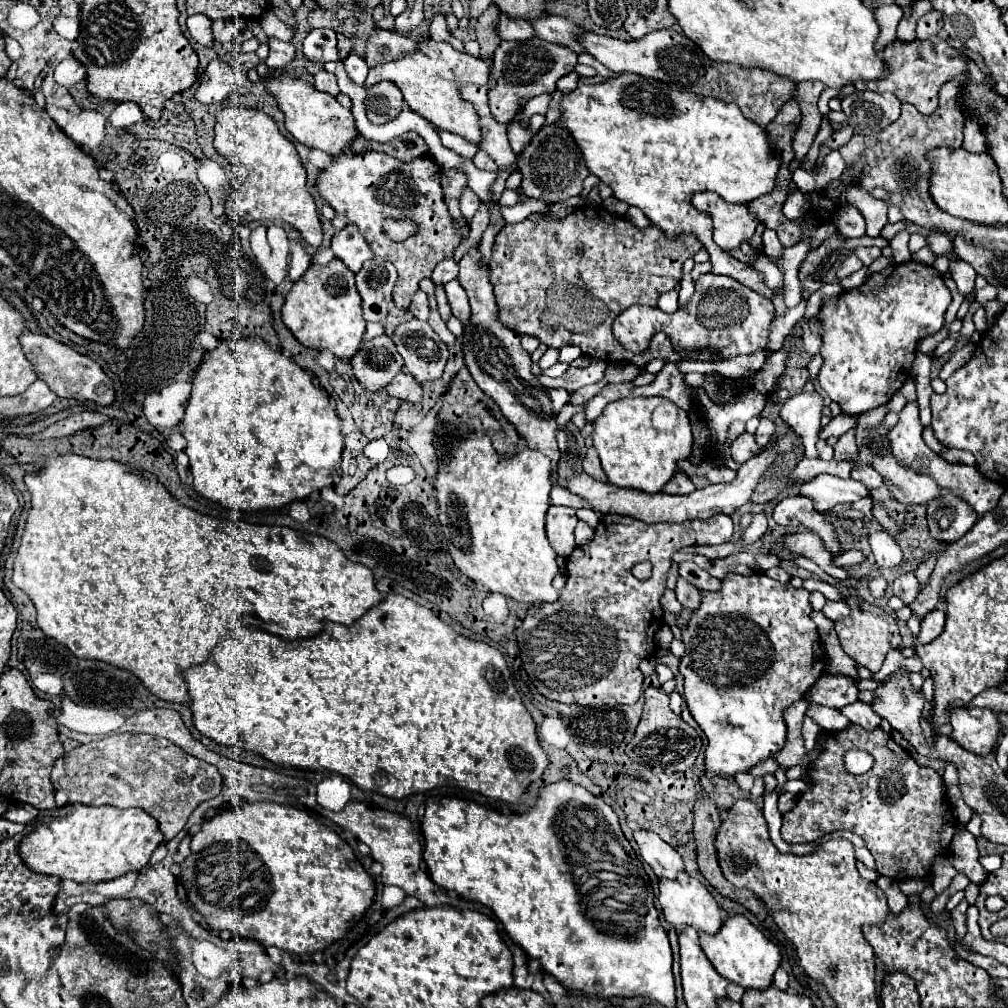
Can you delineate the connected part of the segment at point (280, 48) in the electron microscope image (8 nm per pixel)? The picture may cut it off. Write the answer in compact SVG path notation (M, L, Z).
M269 39L269 47L271 47L271 53L267 57L267 65L269 69L285 69L293 59L295 59L295 47L293 43L285 43L285 41L279 41L279 39Z

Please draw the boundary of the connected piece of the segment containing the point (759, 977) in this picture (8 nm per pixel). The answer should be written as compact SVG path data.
M729 915L715 935L701 933L699 939L703 953L725 979L735 981L743 989L767 989L767 985L771 985L773 973L781 963L781 951L755 925L751 925L745 915Z

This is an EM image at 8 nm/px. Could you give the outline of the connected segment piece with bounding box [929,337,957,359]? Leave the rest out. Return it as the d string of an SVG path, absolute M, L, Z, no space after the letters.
M947 337L945 341L941 341L941 343L939 343L931 353L929 353L929 357L931 357L931 359L941 357L941 355L945 355L947 351L951 351L955 345L957 345L957 341L955 341L955 339L951 339L951 337Z

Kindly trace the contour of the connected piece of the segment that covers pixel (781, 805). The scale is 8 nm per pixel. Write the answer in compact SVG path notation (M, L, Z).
M784 792L779 795L778 809L779 812L784 815L789 812L796 804L796 798L789 792Z

